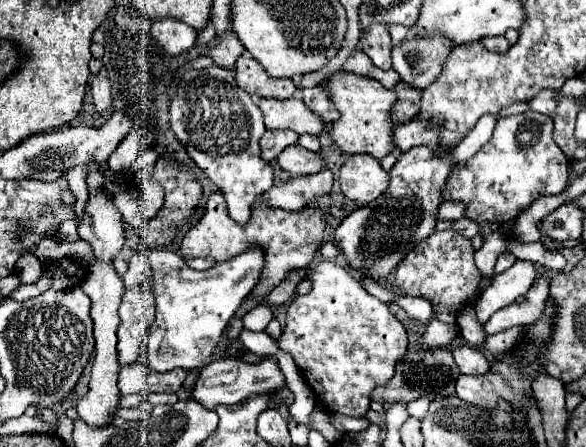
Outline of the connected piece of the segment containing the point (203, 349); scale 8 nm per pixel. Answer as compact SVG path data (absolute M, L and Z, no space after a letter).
M257 247L247 249L229 261L215 263L211 269L195 271L175 251L151 249L149 261L153 267L151 293L155 295L155 321L147 335L147 363L155 371L171 371L177 367L197 369L217 347L229 319L249 297L265 267L265 257Z

